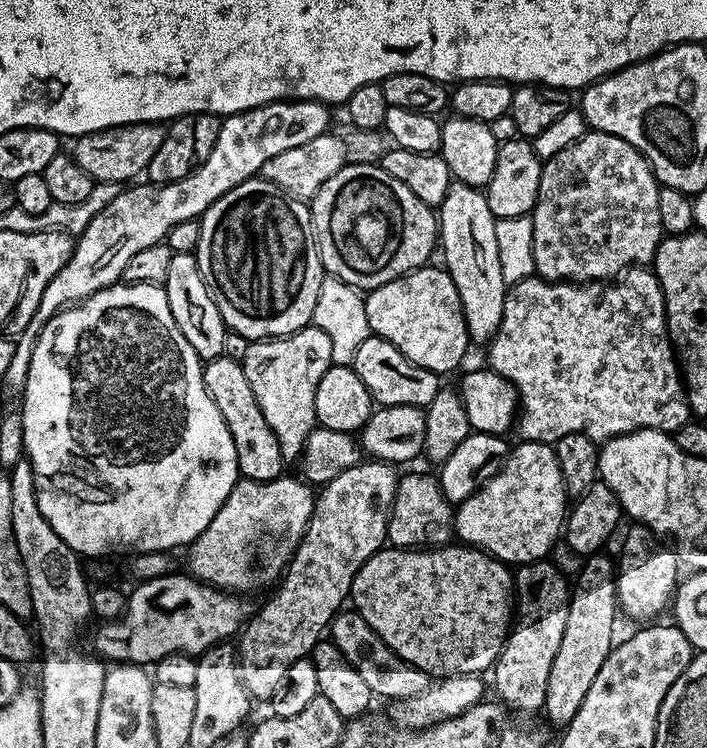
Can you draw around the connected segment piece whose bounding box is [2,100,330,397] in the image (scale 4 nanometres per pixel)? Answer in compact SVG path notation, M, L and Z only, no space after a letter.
M278 100L275 104L264 104L249 112L237 112L221 123L214 150L210 150L208 157L189 176L169 184L136 182L120 191L118 198L94 214L90 226L80 233L66 266L50 278L50 286L46 286L42 302L38 302L38 310L34 310L34 318L30 318L26 330L15 337L14 358L2 373L5 394L19 397L23 393L30 374L30 358L34 358L34 346L50 318L93 296L98 290L117 283L123 277L126 262L130 262L138 250L161 243L178 222L203 216L214 201L222 198L222 194L253 179L270 158L283 154L285 150L294 150L294 146L306 146L306 142L325 135L329 131L328 112L329 105L318 100Z

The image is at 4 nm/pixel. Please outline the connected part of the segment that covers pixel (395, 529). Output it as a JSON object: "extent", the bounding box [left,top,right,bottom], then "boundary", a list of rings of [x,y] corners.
{"extent":[386,472,454,550],"boundary":[[[412,472],[397,479],[392,509],[388,515],[386,540],[393,548],[413,550],[427,550],[453,543],[454,505],[441,492],[440,481],[435,475],[423,476],[420,472]]]}

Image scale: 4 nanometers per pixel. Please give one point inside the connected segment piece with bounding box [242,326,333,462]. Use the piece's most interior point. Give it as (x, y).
(284, 372)

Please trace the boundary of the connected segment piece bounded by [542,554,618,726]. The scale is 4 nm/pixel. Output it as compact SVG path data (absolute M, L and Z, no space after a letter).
M593 554L587 557L580 577L574 580L570 592L568 613L566 614L566 634L562 634L562 646L558 646L558 654L554 654L554 662L550 666L550 678L546 682L546 702L542 709L548 715L547 723L566 726L578 714L578 706L582 706L582 698L590 690L590 685L602 670L602 662L611 654L614 647L612 627L618 616L618 599L616 597L616 572L614 560L605 554Z

